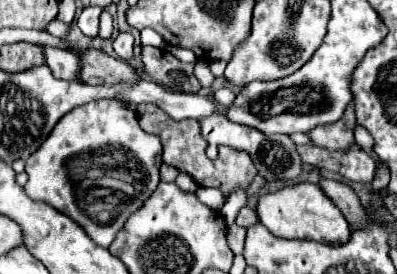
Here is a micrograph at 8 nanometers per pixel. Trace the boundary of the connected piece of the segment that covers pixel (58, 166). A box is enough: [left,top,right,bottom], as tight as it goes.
[24,100,162,248]

